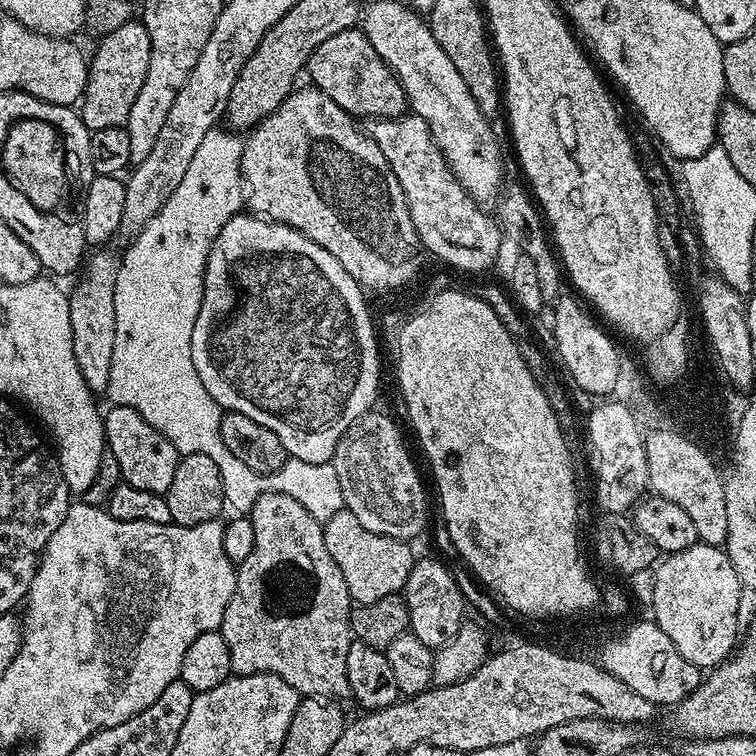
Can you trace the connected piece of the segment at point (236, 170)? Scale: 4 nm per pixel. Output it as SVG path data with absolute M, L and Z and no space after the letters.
M217 126L210 130L210 134L206 134L206 138L202 138L202 146L198 146L198 150L195 152L190 166L186 169L186 175L182 178L182 182L178 182L174 194L170 194L170 198L166 198L162 210L158 214L154 214L154 218L150 218L150 222L148 222L144 229L129 243L132 245L130 245L125 252L122 252L120 269L118 270L118 282L114 290L114 318L116 319L114 358L110 362L110 382L108 383L106 396L107 399L112 399L111 403L113 405L121 404L127 408L138 410L138 414L142 414L142 418L146 418L146 422L150 422L150 426L154 426L154 430L158 430L158 434L170 438L170 442L176 447L176 451L179 452L181 456L206 454L210 457L210 459L214 461L214 466L218 466L218 474L222 474L224 498L227 507L229 509L233 508L231 510L233 513L251 513L254 502L258 502L258 498L262 493L281 492L300 502L306 510L310 510L310 514L314 514L316 520L323 522L329 520L334 514L338 514L338 510L344 507L342 486L338 486L338 470L334 470L334 466L331 462L327 464L315 464L314 462L302 462L301 460L289 458L277 472L261 474L250 470L250 466L244 465L239 458L234 458L234 454L230 454L230 450L226 450L226 442L222 442L222 430L220 429L222 410L218 406L218 402L214 402L214 398L210 398L210 390L206 390L206 386L202 386L202 378L198 378L198 370L194 370L194 358L190 354L190 334L194 334L194 318L198 318L198 310L202 306L204 271L208 265L208 255L214 246L214 238L218 238L222 226L226 226L226 222L230 222L230 218L237 215L246 204L244 175L240 173L240 159L244 153L244 140L236 136L239 135L237 135L235 131L225 130L223 127Z

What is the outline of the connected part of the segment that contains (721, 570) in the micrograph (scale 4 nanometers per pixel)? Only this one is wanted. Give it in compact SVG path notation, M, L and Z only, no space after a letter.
M697 542L681 552L673 552L667 558L659 561L654 572L654 598L650 605L654 622L664 631L666 638L674 642L678 654L686 658L695 668L711 670L717 664L723 664L732 655L738 644L738 630L742 621L740 618L740 583L738 574L730 562L727 551L715 544Z

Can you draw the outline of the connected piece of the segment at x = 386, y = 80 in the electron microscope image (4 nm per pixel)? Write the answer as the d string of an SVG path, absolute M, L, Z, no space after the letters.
M359 27L347 28L342 34L334 34L334 38L326 38L309 58L306 72L312 75L311 83L315 87L321 88L353 118L368 116L372 120L395 120L405 115L408 108L408 99L398 78L390 66L386 66L378 50L370 46Z

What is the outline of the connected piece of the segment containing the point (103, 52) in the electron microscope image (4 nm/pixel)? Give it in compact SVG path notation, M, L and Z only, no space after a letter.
M139 19L122 22L118 30L103 33L99 40L100 45L88 62L88 81L78 104L82 122L91 133L127 125L138 90L146 82L146 70L150 70L150 34L146 34L146 26Z

